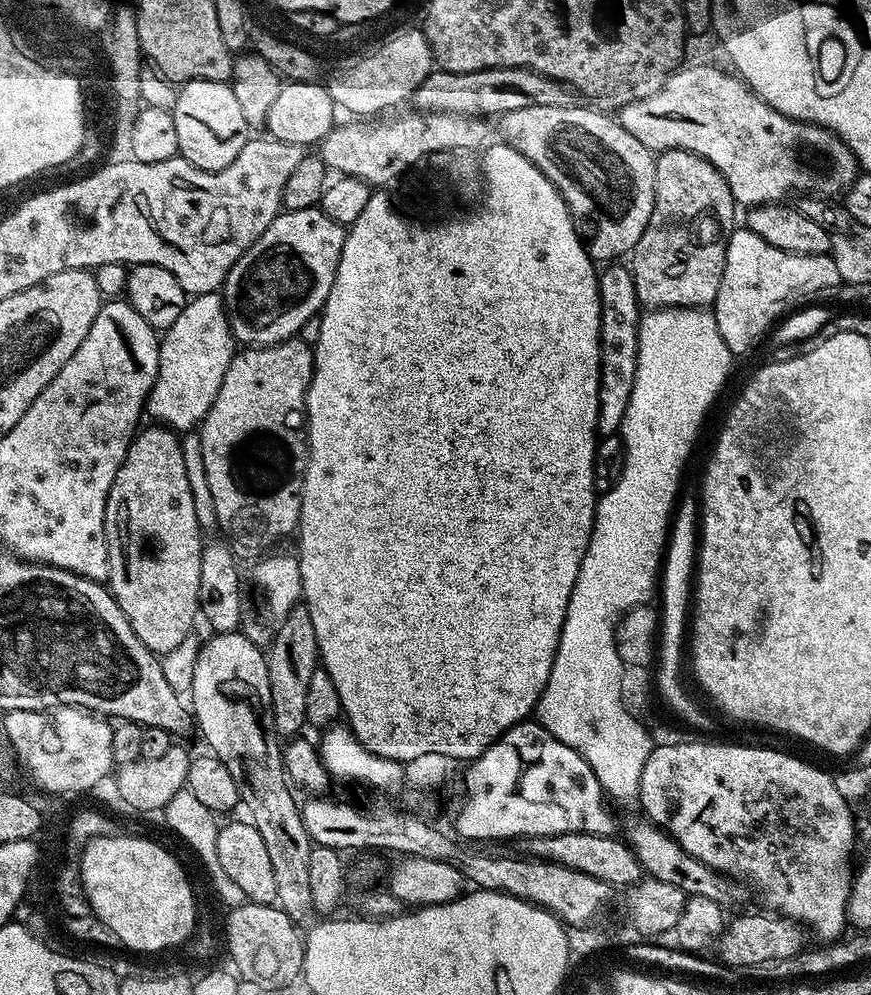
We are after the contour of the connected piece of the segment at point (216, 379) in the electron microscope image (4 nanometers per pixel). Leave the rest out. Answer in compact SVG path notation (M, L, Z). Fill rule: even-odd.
M219 291L207 292L201 296L191 297L185 303L182 314L174 318L174 322L163 333L160 340L160 361L158 374L148 395L146 405L147 415L152 415L153 421L173 430L192 430L210 410L214 398L218 394L218 386L222 386L222 378L230 366L234 355L232 331L228 325L228 315L224 313L224 298Z

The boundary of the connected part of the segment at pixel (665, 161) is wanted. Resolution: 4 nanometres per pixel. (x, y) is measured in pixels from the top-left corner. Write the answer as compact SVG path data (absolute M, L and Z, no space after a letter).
M671 148L659 153L654 166L654 210L642 238L638 238L630 253L636 299L641 305L652 310L711 305L722 282L728 240L737 227L736 211L738 205L730 194L726 178L722 178L720 171L710 162L706 162L706 158L681 148Z

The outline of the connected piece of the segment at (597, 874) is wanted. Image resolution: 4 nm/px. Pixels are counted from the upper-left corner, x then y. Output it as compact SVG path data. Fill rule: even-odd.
M566 833L553 836L527 837L527 855L529 857L561 864L570 870L578 870L582 874L590 874L590 878L598 878L602 882L620 890L629 884L635 886L642 879L642 869L638 858L632 853L623 839L615 835L599 836L596 833Z

